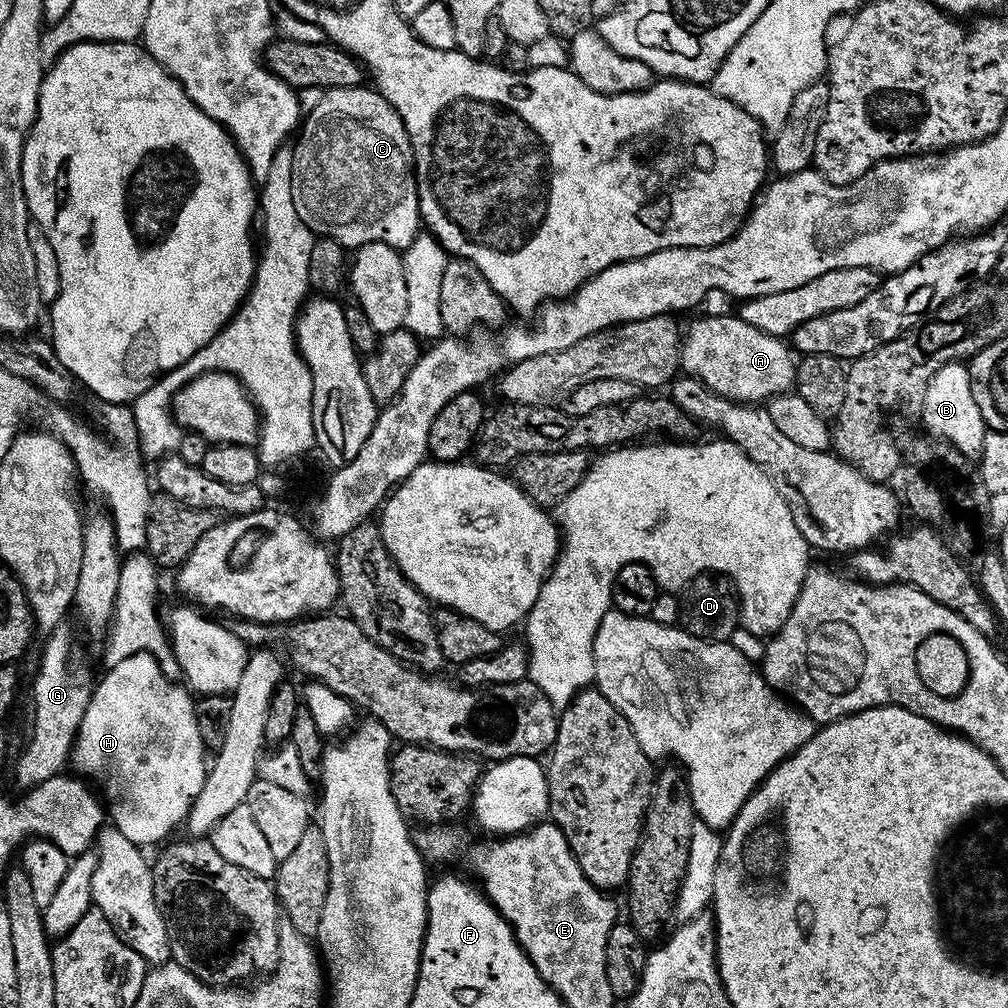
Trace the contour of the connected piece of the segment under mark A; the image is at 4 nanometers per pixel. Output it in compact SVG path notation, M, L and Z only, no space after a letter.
M739 315L704 316L693 322L682 336L680 345L680 366L685 373L696 377L705 387L719 396L739 404L759 405L774 396L785 395L796 383L797 361L792 360L789 345L779 336L771 336L746 321Z

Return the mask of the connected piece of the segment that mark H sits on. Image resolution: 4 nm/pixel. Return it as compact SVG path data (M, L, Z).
M149 652L123 658L107 671L94 684L86 714L82 714L80 729L76 731L76 744L70 757L71 767L76 767L75 771L91 781L100 792L104 791L102 800L107 815L112 815L111 823L122 834L126 834L130 842L147 846L159 840L167 841L167 836L179 824L181 827L187 821L192 803L198 798L204 780L208 777L209 765L204 764L206 749L202 734L199 733L197 701L183 683L164 676L159 662Z

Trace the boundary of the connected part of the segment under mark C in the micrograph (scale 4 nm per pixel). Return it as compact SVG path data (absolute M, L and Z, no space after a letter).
M361 86L359 88L330 88L321 95L320 101L307 109L302 123L298 128L298 135L295 137L296 144L292 148L292 189L294 190L294 207L298 209L298 218L306 222L306 226L317 237L328 237L336 240L345 250L355 250L370 242L382 242L391 248L403 250L410 247L414 238L421 235L422 221L420 219L420 199L416 193L416 159L410 146L410 138L406 134L406 126L402 118L386 102L379 91L371 87Z

